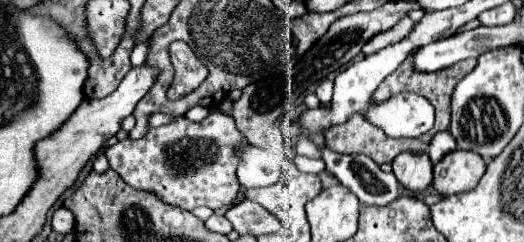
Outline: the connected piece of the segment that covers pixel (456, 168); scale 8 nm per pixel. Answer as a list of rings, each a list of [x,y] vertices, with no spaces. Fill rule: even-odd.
[[[455,150],[445,156],[439,164],[435,164],[433,188],[443,196],[469,192],[481,180],[485,168],[487,166],[483,158],[477,156],[477,152]]]

